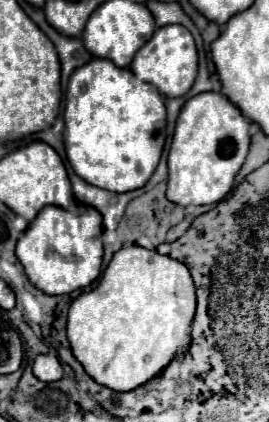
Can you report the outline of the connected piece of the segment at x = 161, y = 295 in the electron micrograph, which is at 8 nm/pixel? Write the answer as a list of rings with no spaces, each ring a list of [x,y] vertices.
[[[136,244],[124,246],[106,266],[98,286],[72,300],[68,312],[70,348],[76,360],[96,382],[116,392],[130,392],[130,388],[134,390],[162,372],[186,348],[186,330],[194,318],[194,310],[194,284],[188,268],[182,262]]]

